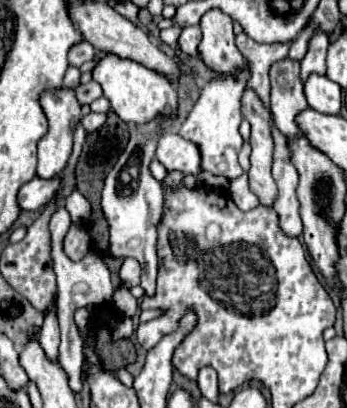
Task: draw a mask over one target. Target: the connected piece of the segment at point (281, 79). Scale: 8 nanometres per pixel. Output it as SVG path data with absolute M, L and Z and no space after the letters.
M292 58L274 62L274 66L270 68L270 84L272 84L270 110L274 114L276 126L286 136L298 134L298 128L294 126L294 114L308 106L300 80L300 62Z

